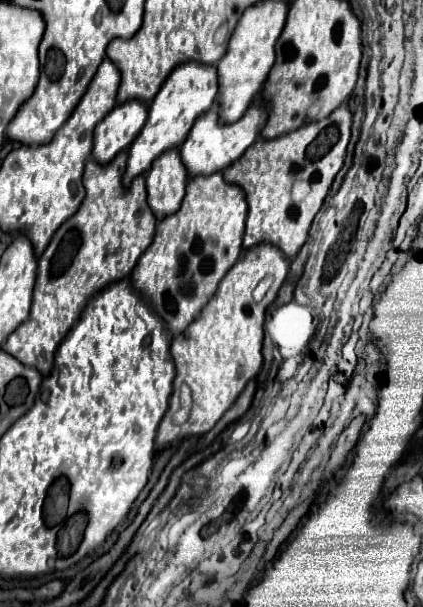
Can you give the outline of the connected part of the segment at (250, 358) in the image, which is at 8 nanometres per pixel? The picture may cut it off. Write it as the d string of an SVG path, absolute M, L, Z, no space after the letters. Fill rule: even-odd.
M263 243L249 249L249 253L243 253L241 259L235 263L235 267L219 283L217 293L203 307L201 315L185 329L185 333L181 333L171 341L171 357L177 375L173 379L169 409L159 423L159 431L155 439L157 451L161 451L165 445L177 439L187 439L211 431L215 423L223 417L223 413L235 403L235 399L245 389L245 385L261 371L265 309L273 303L279 287L287 277L287 271L289 271L289 261L281 253L277 253L277 247ZM267 275L273 275L275 281L269 287L263 301L255 303L253 289ZM181 385L187 385L191 389L193 411L191 411L191 419L185 425L173 425L171 417L179 409Z

